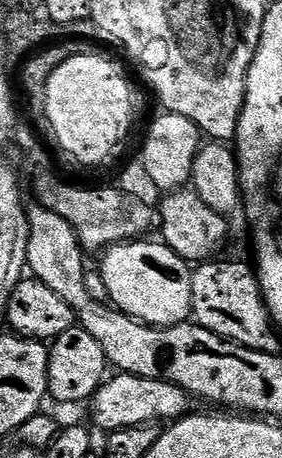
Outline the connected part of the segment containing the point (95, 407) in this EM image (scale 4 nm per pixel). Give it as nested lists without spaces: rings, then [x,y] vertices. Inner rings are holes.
[[[115,373],[103,381],[102,386],[94,394],[89,403],[90,414],[94,422],[103,432],[130,428],[145,422],[165,423],[165,418],[177,420],[185,418],[191,413],[190,401],[192,395],[184,388],[160,380],[152,380],[135,374]],[[113,376],[115,378],[113,378]]]

